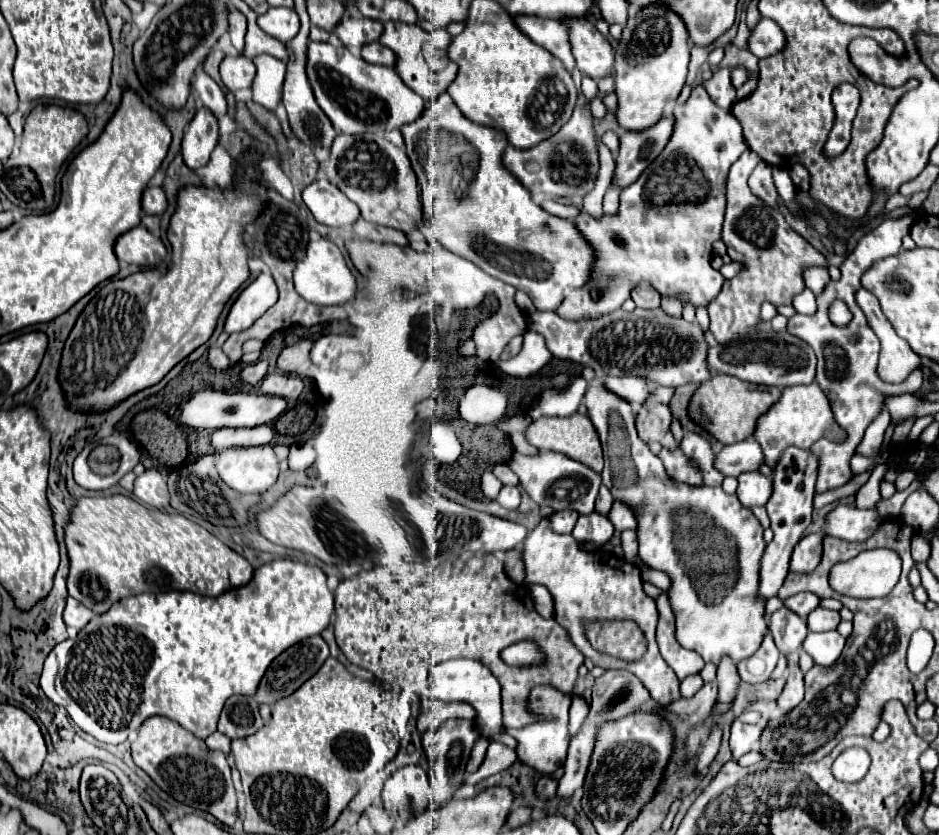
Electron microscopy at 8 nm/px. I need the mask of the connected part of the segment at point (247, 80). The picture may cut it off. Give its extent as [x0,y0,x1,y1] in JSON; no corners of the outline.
[220,55,256,91]

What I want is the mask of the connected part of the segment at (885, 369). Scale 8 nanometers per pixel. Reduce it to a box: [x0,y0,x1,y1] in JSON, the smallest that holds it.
[856,289,922,383]

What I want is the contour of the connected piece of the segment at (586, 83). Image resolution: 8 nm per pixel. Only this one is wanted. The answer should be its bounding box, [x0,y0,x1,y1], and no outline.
[582,75,598,105]

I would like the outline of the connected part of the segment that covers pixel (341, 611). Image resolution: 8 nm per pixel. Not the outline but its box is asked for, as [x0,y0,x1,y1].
[334,555,578,727]

